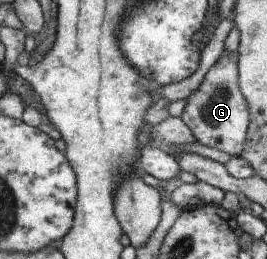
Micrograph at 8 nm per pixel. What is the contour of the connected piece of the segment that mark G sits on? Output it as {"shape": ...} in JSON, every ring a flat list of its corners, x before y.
{"shape":[[222,51,197,89,186,97,180,118,187,124,197,143,232,156,239,156,246,142,250,121,246,101,237,83,235,61,237,53]]}

